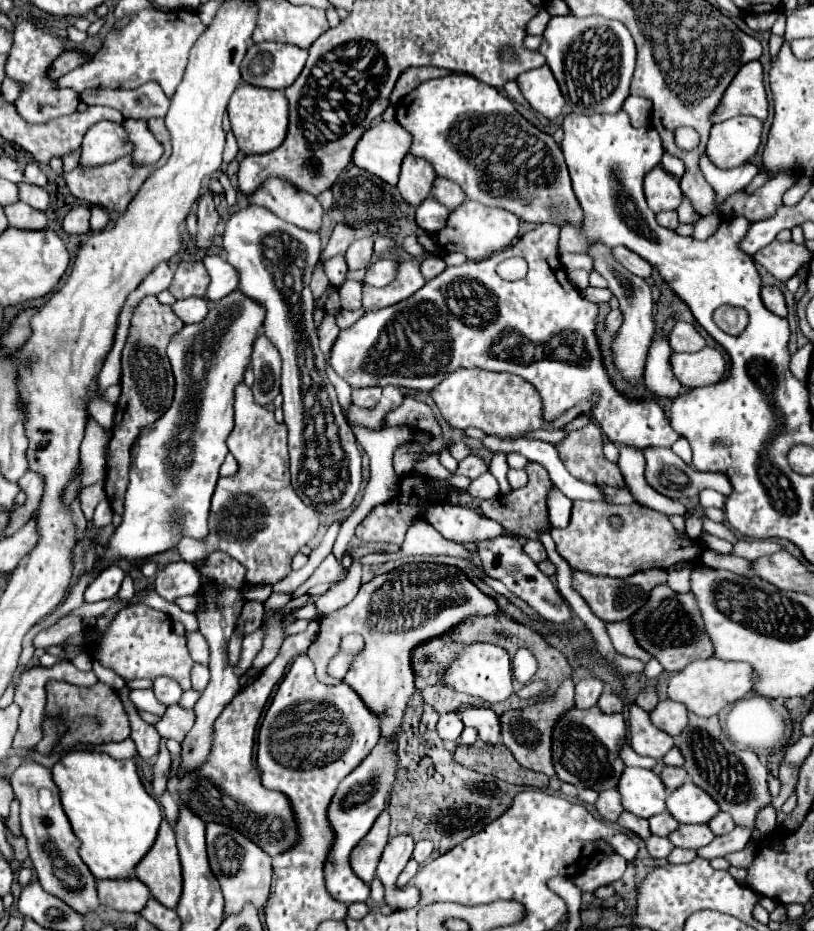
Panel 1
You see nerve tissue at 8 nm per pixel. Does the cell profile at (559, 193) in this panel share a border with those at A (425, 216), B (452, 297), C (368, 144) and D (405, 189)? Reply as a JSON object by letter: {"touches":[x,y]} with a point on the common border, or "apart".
{"A":"apart","B":{"touches":[549,222]},"C":{"touches":[408,132]},"D":{"touches":[426,160]}}

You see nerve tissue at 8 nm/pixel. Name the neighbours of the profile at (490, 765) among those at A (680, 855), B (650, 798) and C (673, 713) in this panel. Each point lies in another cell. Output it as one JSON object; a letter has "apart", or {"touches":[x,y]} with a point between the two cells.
{"A":"apart","B":"apart","C":"apart"}

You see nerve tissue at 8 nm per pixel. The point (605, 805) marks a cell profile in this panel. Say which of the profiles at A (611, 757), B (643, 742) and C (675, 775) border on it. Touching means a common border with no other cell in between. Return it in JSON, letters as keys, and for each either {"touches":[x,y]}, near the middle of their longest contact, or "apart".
{"A":{"touches":[607,789]},"B":"apart","C":"apart"}

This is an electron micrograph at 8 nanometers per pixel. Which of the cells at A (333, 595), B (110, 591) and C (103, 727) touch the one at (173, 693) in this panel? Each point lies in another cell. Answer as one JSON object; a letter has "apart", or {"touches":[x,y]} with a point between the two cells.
{"A":"apart","B":"apart","C":"apart"}

